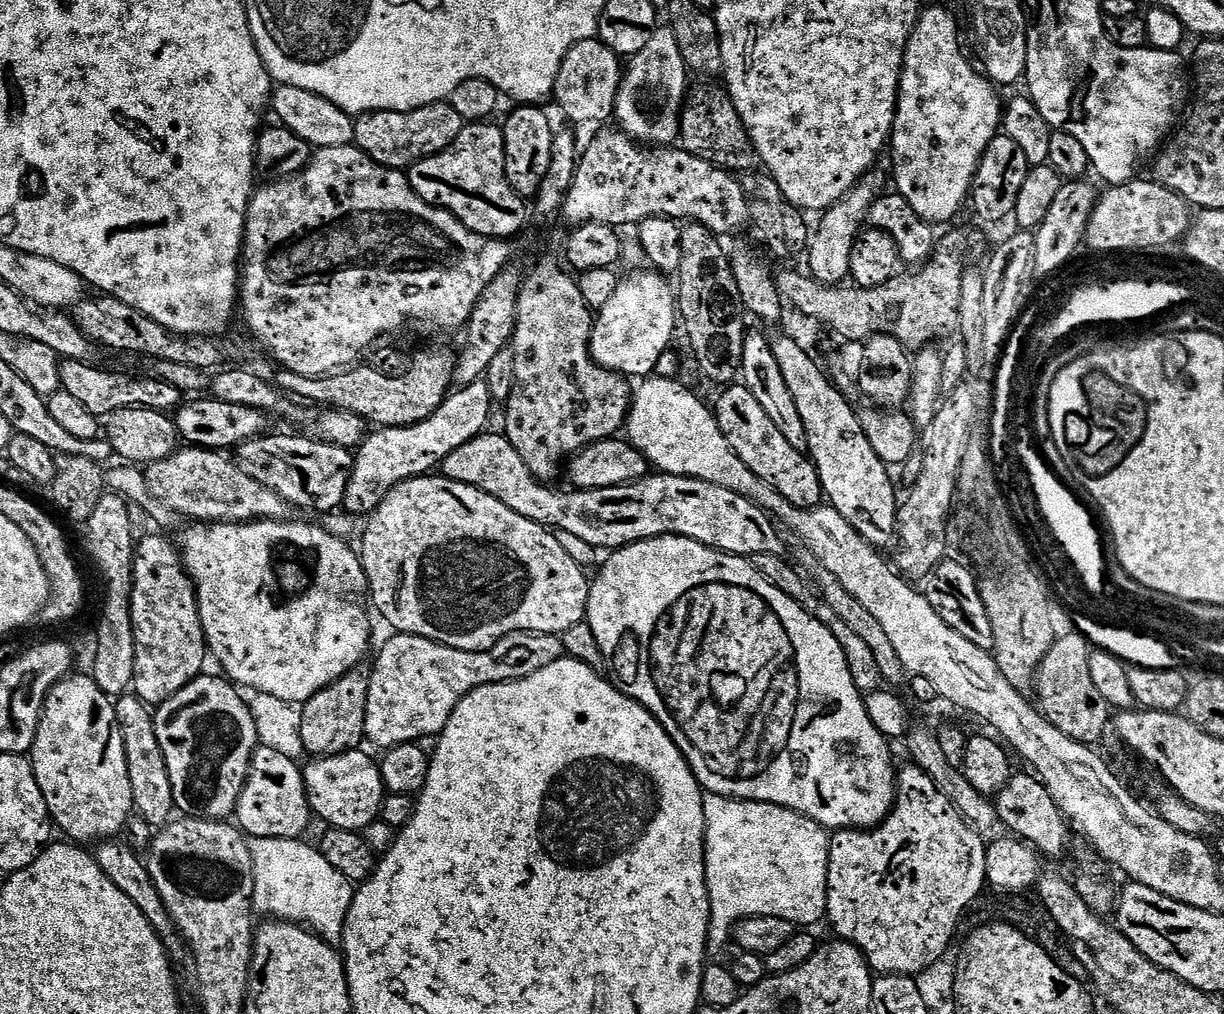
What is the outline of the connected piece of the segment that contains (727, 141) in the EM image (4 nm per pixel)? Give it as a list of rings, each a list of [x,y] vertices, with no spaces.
[[[704,82],[701,88],[694,88],[687,93],[680,110],[678,147],[736,174],[757,167],[756,149],[753,148],[742,118],[738,110],[734,110],[734,102],[728,97],[727,91],[723,87],[715,88],[712,82]]]

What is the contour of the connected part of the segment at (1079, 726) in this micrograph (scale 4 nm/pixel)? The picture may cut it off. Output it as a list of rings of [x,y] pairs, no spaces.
[[[1065,635],[1052,644],[1052,649],[1043,653],[1048,660],[1044,665],[1044,676],[1040,676],[1039,688],[1044,688],[1044,696],[1038,700],[1039,711],[1049,722],[1058,726],[1066,736],[1074,741],[1091,743],[1094,734],[1109,731],[1110,707],[1094,688],[1087,672],[1087,659],[1090,645],[1083,637],[1070,638]]]

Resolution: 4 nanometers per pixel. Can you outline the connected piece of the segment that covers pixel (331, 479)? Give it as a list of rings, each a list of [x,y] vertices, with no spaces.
[[[261,434],[255,440],[245,440],[235,449],[234,459],[242,474],[250,474],[254,482],[269,488],[286,501],[293,509],[305,508],[308,512],[332,512],[339,509],[344,500],[344,490],[348,476],[352,472],[353,453],[333,444],[323,444],[307,434],[300,436],[268,436]]]

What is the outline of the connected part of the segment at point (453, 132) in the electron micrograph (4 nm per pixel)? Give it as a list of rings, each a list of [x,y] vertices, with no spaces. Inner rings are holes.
[[[448,102],[422,106],[409,112],[365,112],[355,117],[354,144],[363,150],[368,159],[382,166],[407,170],[419,160],[449,148],[465,123],[458,110],[454,110]]]

